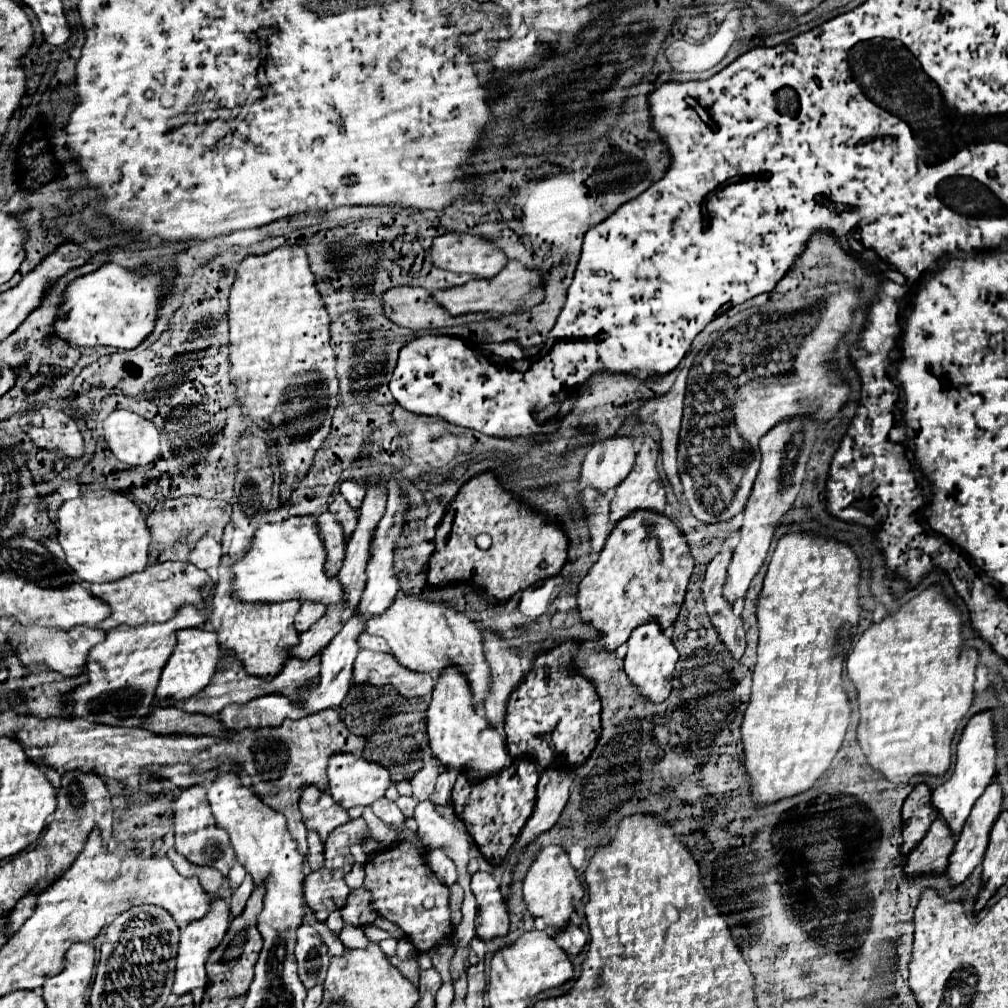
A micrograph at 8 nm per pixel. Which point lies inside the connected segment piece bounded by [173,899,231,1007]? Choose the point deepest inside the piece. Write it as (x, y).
(200, 938)

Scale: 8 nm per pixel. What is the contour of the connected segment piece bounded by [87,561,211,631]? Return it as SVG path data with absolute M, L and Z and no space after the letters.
M157 563L147 567L141 573L127 575L127 579L119 579L115 583L101 583L101 585L89 585L87 591L107 603L111 607L111 615L97 625L97 629L109 631L119 625L141 625L151 621L167 621L175 617L175 611L183 603L195 603L195 607L203 607L201 599L201 583L207 583L211 579L207 571L195 569L191 563Z

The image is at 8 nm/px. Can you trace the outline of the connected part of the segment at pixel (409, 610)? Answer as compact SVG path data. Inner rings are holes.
M401 595L385 615L369 619L367 633L383 637L391 647L393 657L409 671L431 673L431 677L437 679L445 667L457 667L471 687L475 711L483 709L491 689L491 669L483 655L483 637L479 627L463 613L445 603L429 603L415 595Z

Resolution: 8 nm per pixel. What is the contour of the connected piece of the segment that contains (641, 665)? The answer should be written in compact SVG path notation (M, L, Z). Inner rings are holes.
M645 623L631 633L627 645L629 645L629 651L627 651L623 669L625 669L631 685L635 685L637 691L645 699L649 699L653 703L663 703L671 693L673 671L675 671L675 663L679 659L679 653L673 647L671 639L665 637L665 633L659 629L657 623Z

